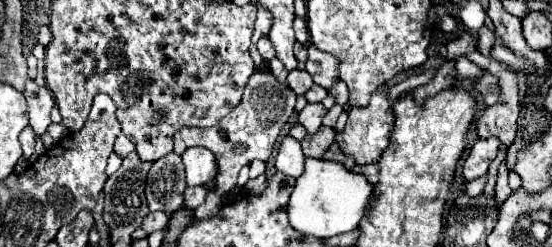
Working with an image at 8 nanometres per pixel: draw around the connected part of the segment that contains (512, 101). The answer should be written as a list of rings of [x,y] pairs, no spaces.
[[[495,61],[489,67],[489,73],[499,79],[499,101],[483,111],[483,115],[477,121],[477,135],[479,137],[499,137],[501,143],[507,147],[515,139],[517,131],[517,119],[521,111],[519,103],[519,87],[517,87],[517,75],[515,71],[507,69],[503,63]]]

